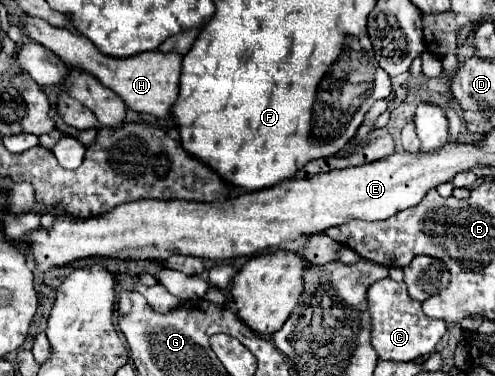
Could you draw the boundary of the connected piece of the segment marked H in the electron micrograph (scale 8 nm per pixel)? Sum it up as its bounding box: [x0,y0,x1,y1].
[19,18,181,120]

